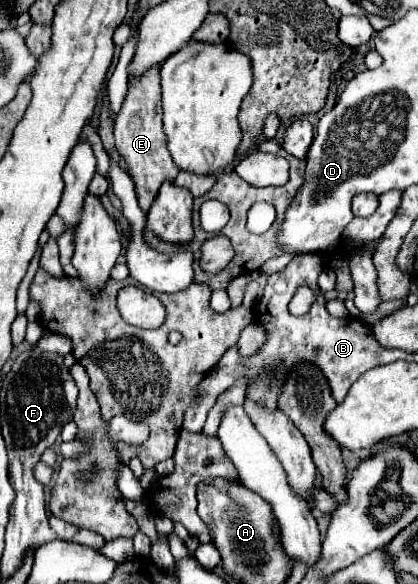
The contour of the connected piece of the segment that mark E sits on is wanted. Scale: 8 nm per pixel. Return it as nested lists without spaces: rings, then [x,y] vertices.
[[[154,66],[142,78],[132,80],[128,84],[126,100],[114,122],[116,150],[126,164],[126,172],[134,182],[136,198],[144,212],[150,210],[162,182],[166,178],[176,178],[176,174],[180,172],[178,166],[174,166],[174,160],[170,158],[170,152],[166,148],[166,136],[162,132],[162,104],[158,102],[158,98],[160,98],[158,70],[160,70],[160,66]]]

